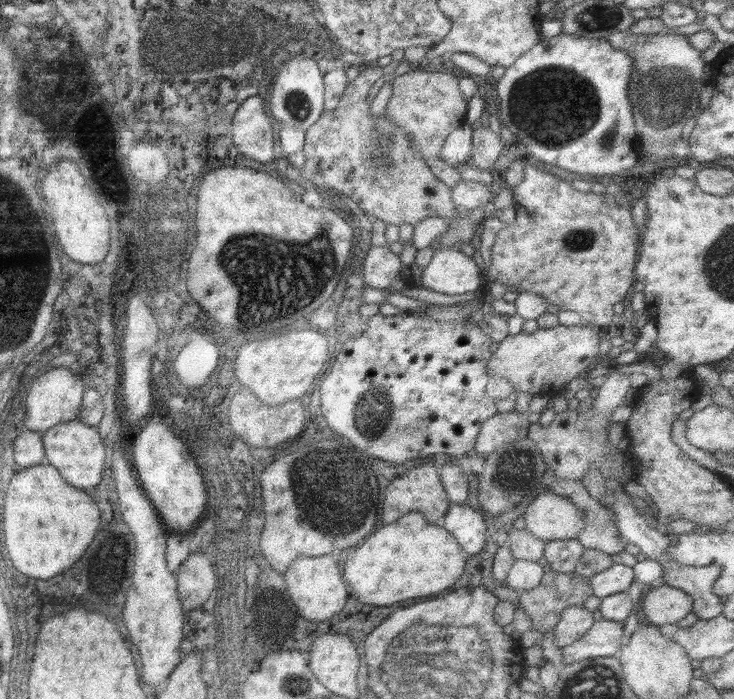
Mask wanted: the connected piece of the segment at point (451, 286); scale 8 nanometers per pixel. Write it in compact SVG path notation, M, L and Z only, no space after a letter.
M435 247L432 257L420 274L421 287L438 292L444 299L453 294L465 294L465 292L478 292L481 274L475 266L475 261L466 256L457 247Z

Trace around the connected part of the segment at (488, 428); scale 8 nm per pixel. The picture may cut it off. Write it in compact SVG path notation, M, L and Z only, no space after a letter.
M514 411L495 413L481 423L477 433L474 450L477 454L486 455L505 444L526 437L529 421L526 414Z

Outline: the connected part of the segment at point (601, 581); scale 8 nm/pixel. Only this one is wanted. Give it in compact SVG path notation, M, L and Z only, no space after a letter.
M611 563L605 570L588 578L592 595L602 599L610 594L626 592L633 579L630 566Z

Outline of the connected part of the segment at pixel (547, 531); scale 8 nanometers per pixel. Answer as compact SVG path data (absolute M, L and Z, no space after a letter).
M546 489L540 491L522 514L524 529L544 543L575 539L582 530L582 513L571 502Z

